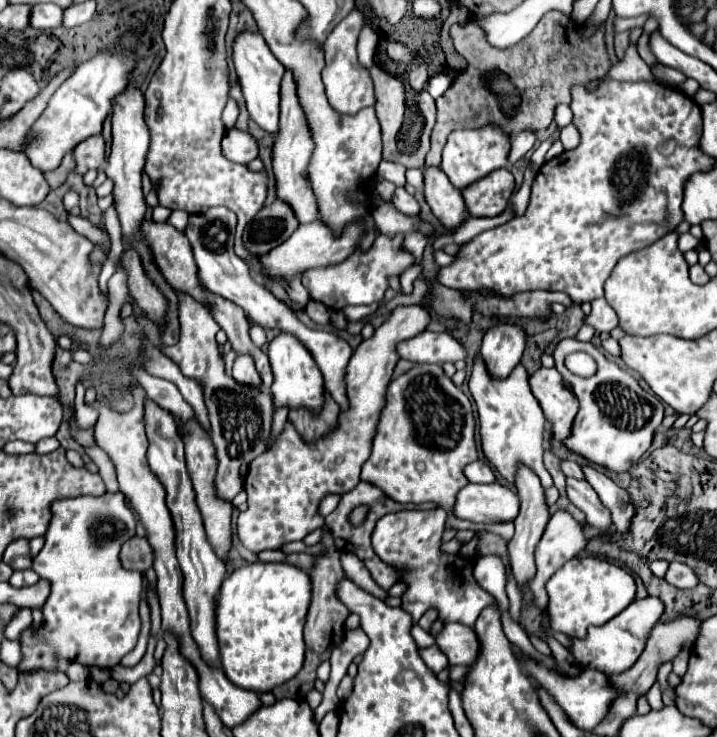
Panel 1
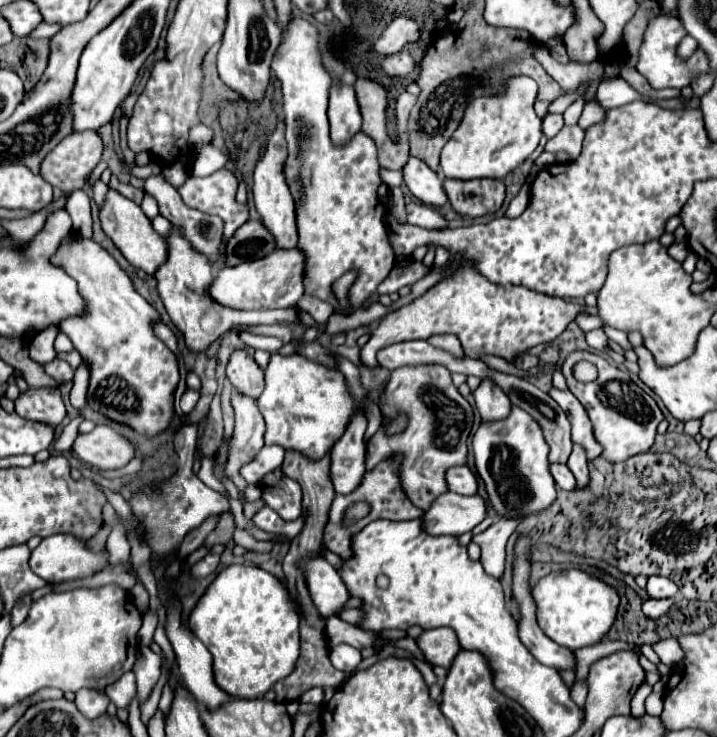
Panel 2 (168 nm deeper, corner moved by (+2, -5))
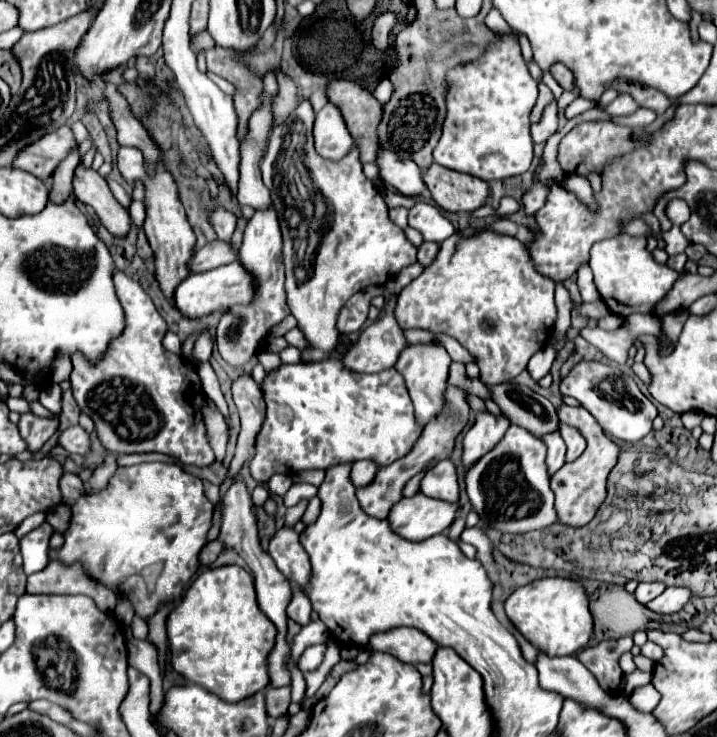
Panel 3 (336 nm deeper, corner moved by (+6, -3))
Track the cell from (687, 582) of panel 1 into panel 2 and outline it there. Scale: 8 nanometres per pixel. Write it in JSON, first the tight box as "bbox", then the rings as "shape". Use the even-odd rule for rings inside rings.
{"bbox":[647,576,679,598],"shape":[[[651,576],[647,582],[647,594],[651,598],[673,598],[679,594],[679,590],[675,582],[669,582],[669,578]]]}

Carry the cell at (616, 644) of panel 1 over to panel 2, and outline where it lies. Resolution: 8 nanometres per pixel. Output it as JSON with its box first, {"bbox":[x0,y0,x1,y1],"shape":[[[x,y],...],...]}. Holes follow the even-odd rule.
{"bbox":[643,598,673,620],"shape":[[[665,598],[665,600],[645,600],[643,602],[643,614],[651,620],[657,620],[661,618],[663,614],[669,612],[669,608],[673,606],[673,598]]]}

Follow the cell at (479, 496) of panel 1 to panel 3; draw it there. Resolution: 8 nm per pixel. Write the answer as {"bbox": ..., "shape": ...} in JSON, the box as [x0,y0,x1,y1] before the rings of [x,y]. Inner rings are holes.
{"bbox":[387,494,457,540],"shape":[[[415,494],[413,498],[401,498],[401,502],[389,510],[387,522],[395,534],[407,540],[425,540],[445,532],[455,520],[457,510],[457,504]]]}

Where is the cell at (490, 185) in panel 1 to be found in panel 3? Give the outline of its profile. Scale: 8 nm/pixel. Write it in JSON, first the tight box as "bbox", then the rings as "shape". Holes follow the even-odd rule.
{"bbox":[423,164,489,212],"shape":[[[431,164],[423,172],[423,182],[435,204],[447,212],[473,212],[481,208],[489,196],[489,186],[481,178],[459,174],[439,164]]]}

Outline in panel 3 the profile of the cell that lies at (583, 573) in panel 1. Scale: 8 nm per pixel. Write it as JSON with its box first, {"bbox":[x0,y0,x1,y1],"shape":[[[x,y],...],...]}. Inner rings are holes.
{"bbox":[505,578,593,656],"shape":[[[539,578],[527,586],[517,588],[505,600],[505,614],[511,624],[547,656],[577,654],[587,646],[593,634],[593,616],[583,586],[569,578]]]}

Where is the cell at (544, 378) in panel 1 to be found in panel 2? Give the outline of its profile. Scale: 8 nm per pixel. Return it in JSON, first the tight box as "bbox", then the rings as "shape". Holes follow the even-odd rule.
{"bbox":[549,388,601,460],"shape":[[[551,388],[549,396],[563,408],[563,412],[567,414],[569,422],[571,422],[571,440],[573,444],[579,444],[585,448],[587,458],[593,460],[601,454],[601,446],[595,442],[593,438],[593,428],[591,428],[591,420],[585,412],[585,408],[581,406],[581,402],[567,390],[559,390],[559,388]]]}

